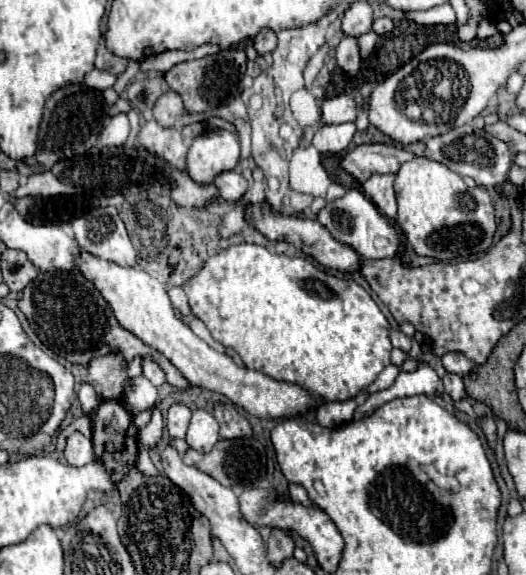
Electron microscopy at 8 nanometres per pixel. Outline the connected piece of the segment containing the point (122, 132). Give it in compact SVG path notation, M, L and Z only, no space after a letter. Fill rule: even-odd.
M118 114L102 130L100 144L102 146L122 146L126 142L128 134L130 134L130 122L128 122L126 114Z

